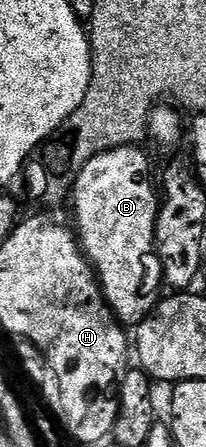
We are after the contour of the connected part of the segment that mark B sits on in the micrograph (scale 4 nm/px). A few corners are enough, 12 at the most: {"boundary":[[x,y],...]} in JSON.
{"boundary":[[143,147],[76,175],[74,231],[121,325],[158,303],[158,188]]}

